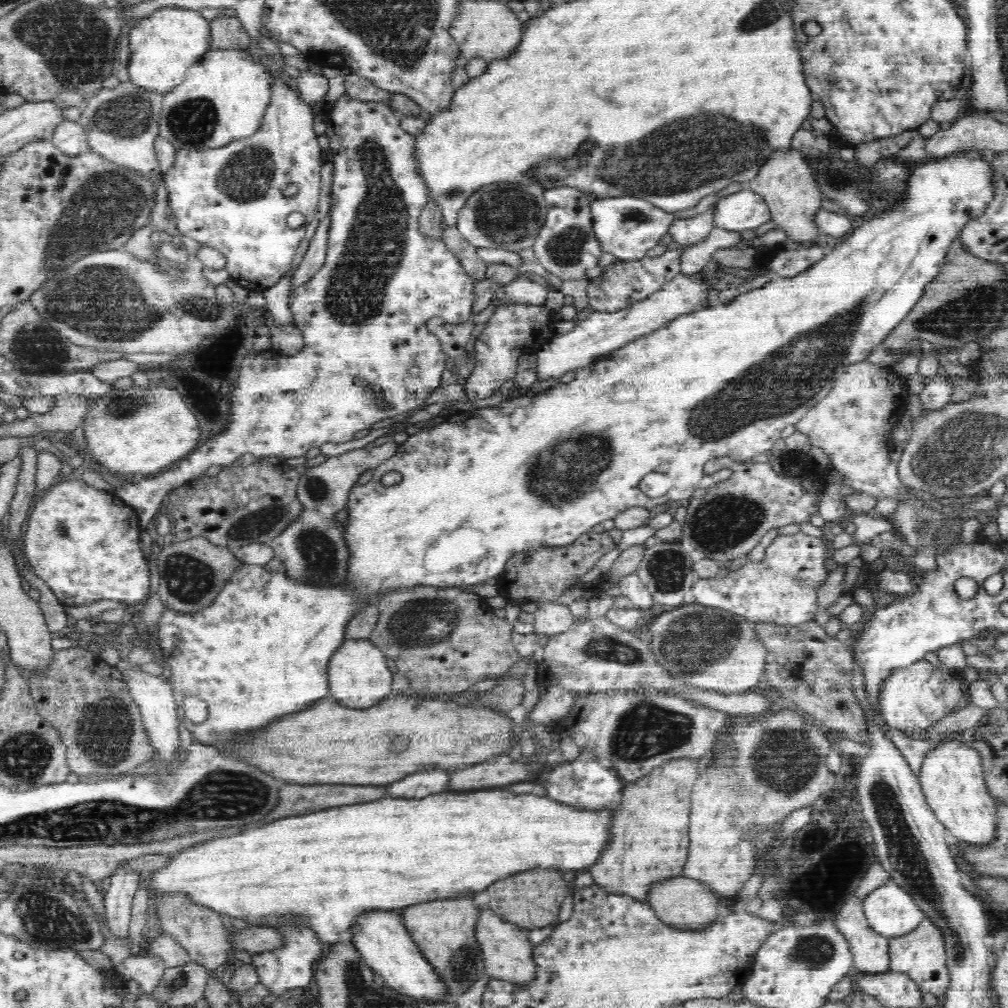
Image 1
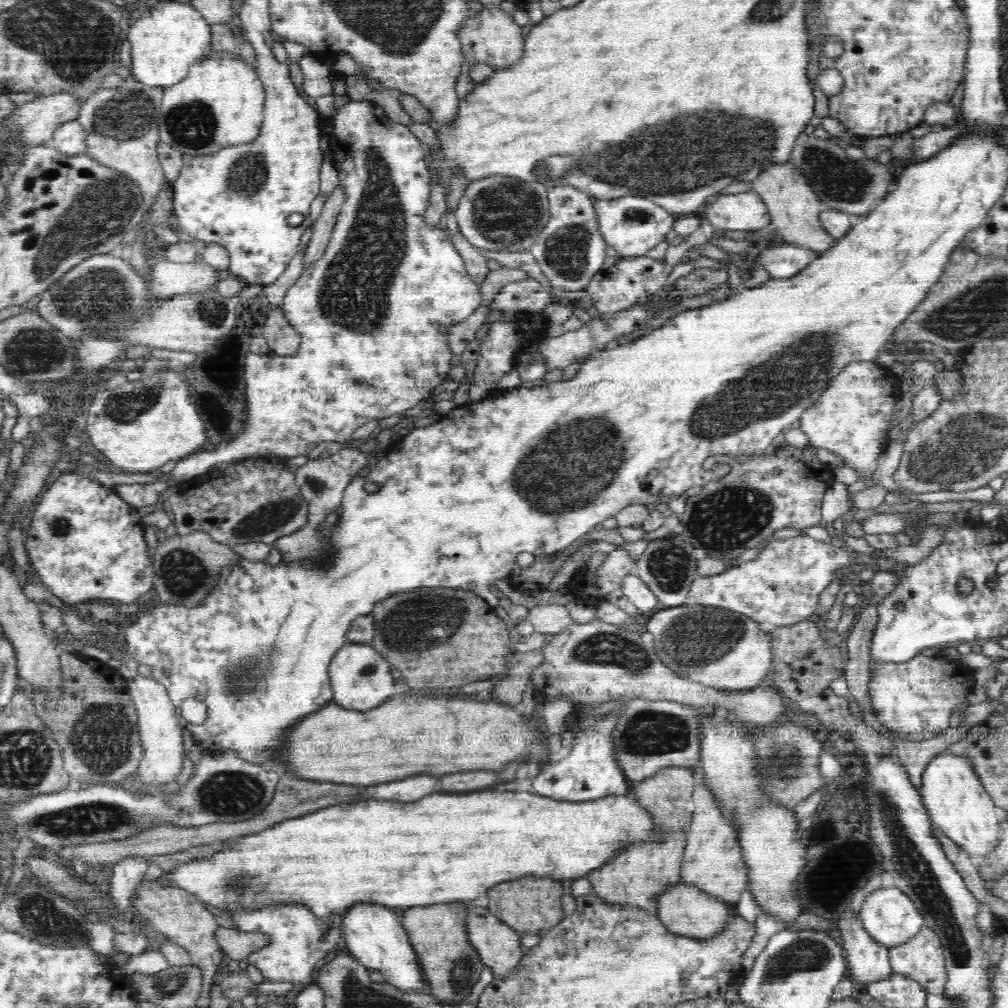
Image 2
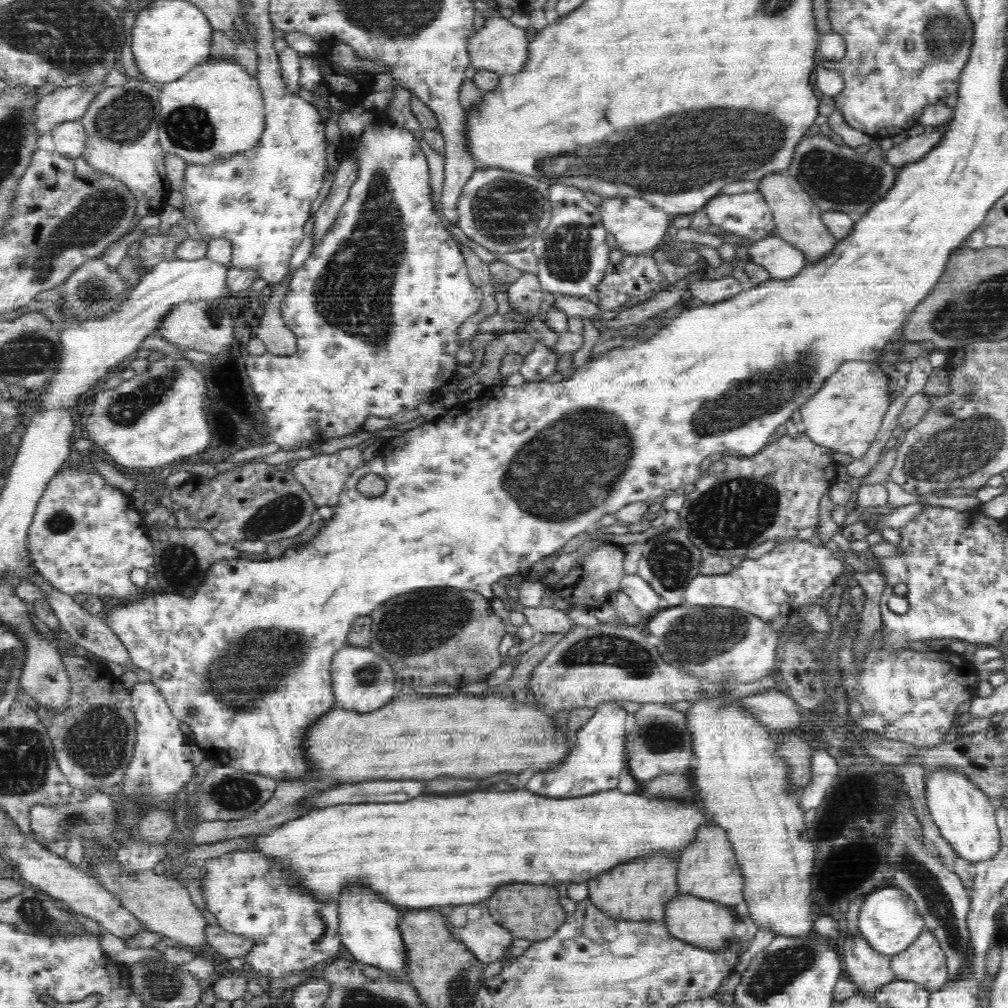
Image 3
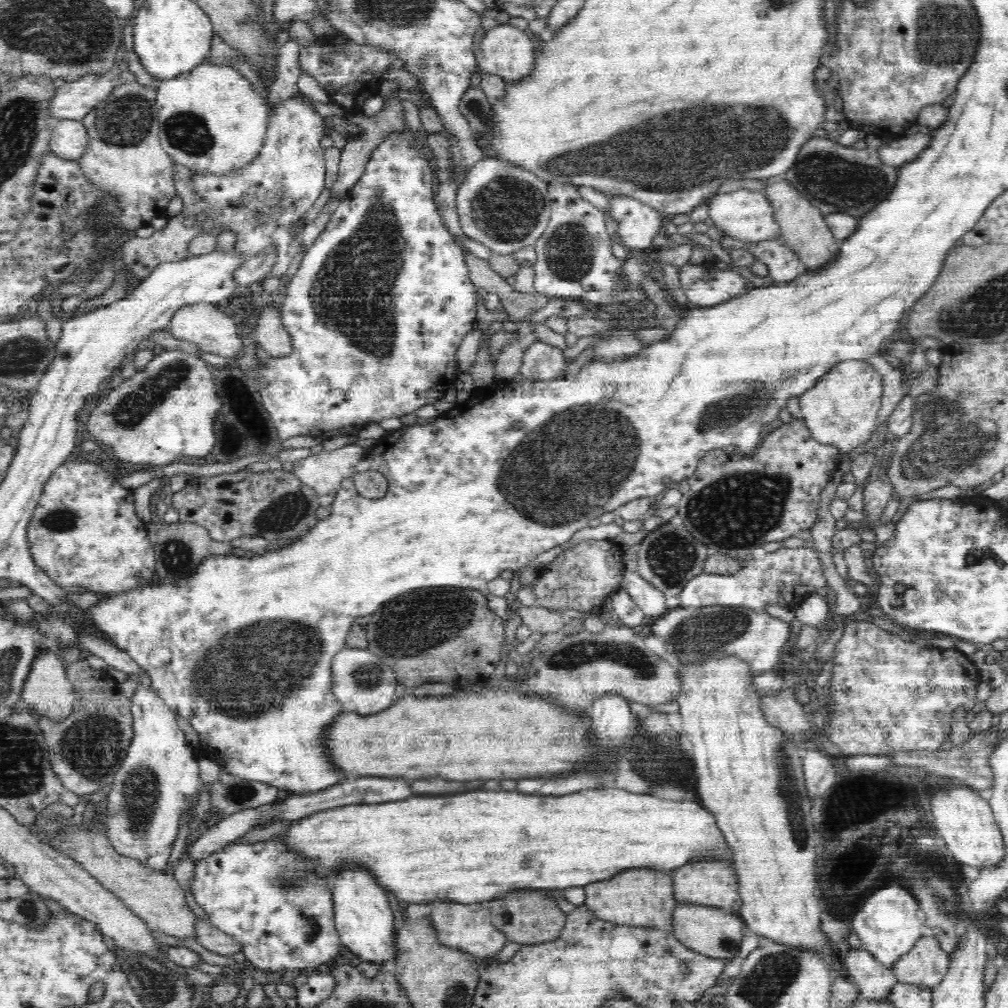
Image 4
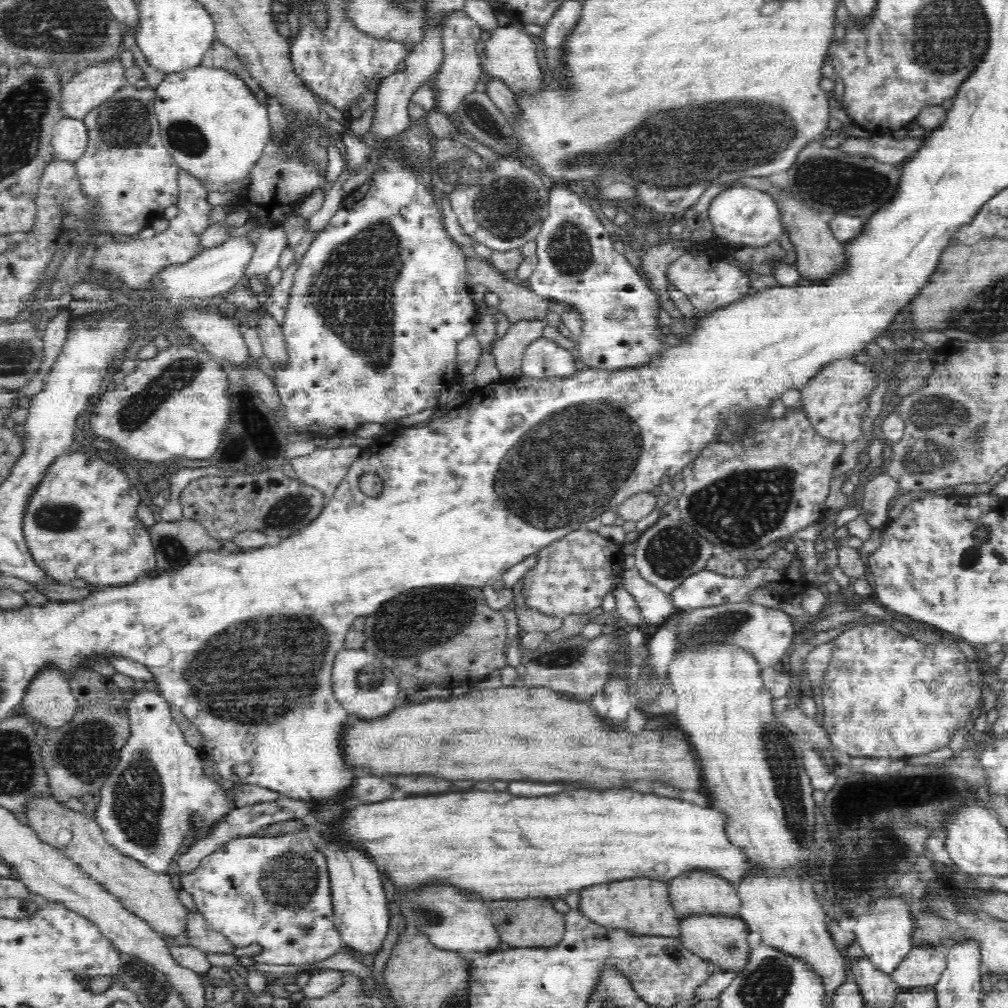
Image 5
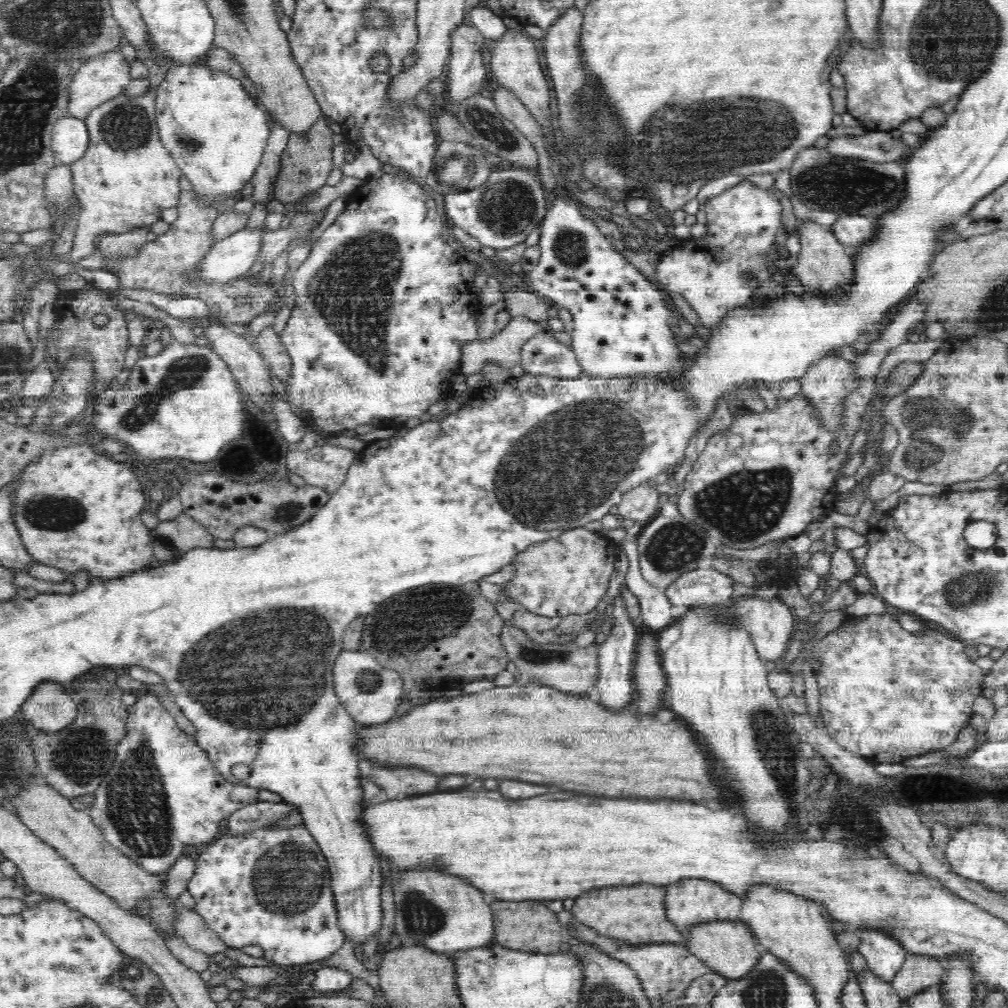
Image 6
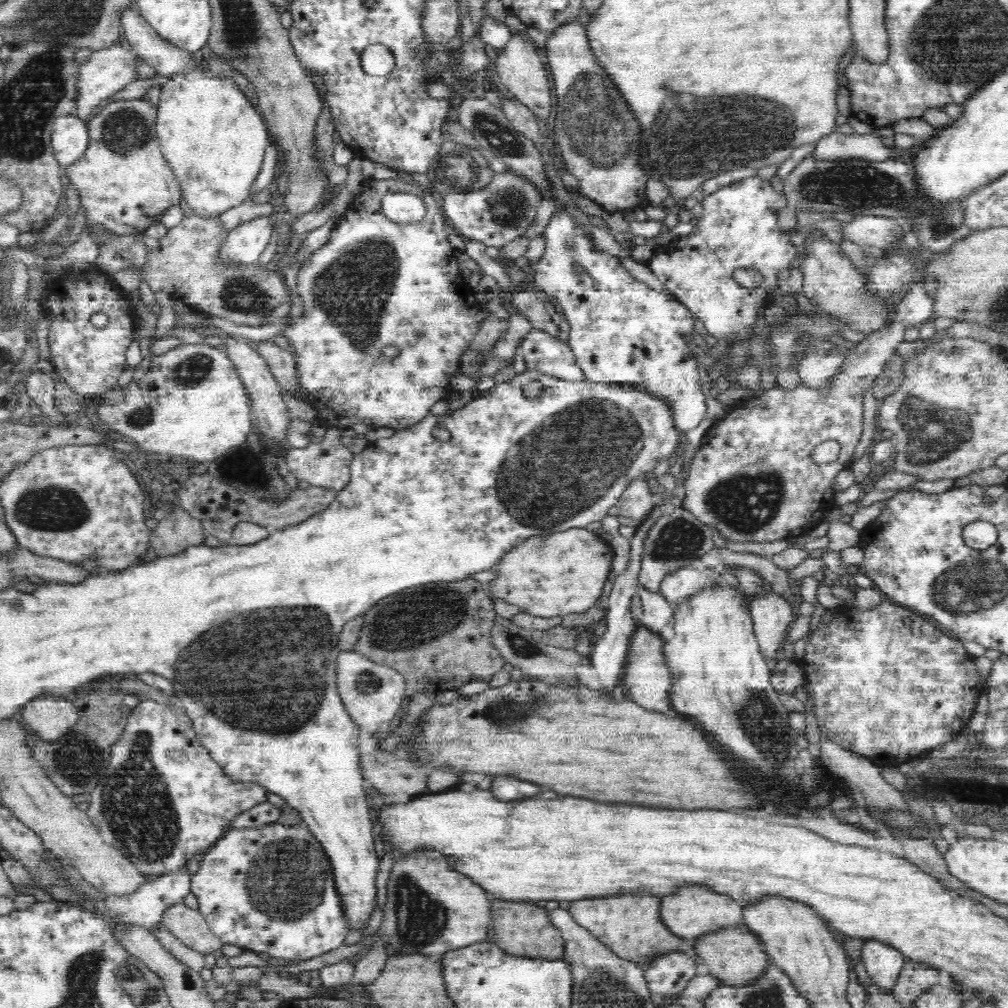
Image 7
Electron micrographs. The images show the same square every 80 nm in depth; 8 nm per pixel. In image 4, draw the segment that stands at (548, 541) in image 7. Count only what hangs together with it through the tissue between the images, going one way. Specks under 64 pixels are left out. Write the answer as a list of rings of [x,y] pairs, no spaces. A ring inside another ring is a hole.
[[[592,539],[562,554],[558,560],[546,566],[542,576],[534,582],[534,592],[542,608],[550,609],[550,612],[561,612],[562,608],[582,612],[592,611],[592,608],[599,610],[606,602],[606,598],[621,588],[625,570],[622,555],[623,552],[620,552],[616,546],[612,546],[610,541]]]

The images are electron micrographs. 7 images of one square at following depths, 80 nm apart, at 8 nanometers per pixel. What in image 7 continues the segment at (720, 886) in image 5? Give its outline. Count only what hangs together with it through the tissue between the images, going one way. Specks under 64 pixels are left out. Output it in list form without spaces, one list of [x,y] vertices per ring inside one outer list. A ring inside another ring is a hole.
[[[686,886],[686,890],[678,890],[678,894],[668,894],[662,898],[659,907],[662,924],[674,933],[674,936],[687,941],[697,940],[706,933],[717,932],[718,929],[744,927],[742,905],[726,898],[724,894],[714,894],[712,890],[698,890],[698,886]]]

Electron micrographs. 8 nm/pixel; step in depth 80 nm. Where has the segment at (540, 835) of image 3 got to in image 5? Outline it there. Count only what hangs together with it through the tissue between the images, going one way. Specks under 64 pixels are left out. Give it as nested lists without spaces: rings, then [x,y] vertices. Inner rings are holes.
[[[460,790],[460,792],[448,792],[448,794],[436,794],[436,796],[412,796],[412,798],[394,798],[384,800],[378,804],[366,804],[356,806],[345,814],[346,822],[340,822],[341,838],[350,842],[358,842],[374,862],[378,862],[378,870],[398,888],[398,890],[414,890],[414,886],[422,886],[422,882],[454,882],[454,886],[462,886],[462,890],[474,890],[478,898],[490,898],[490,900],[540,898],[540,897],[565,897],[572,890],[580,890],[582,886],[594,886],[604,882],[616,882],[632,876],[648,876],[654,880],[664,882],[688,872],[706,872],[722,876],[722,880],[737,884],[744,875],[755,873],[757,866],[750,863],[750,859],[740,851],[734,843],[729,841],[724,834],[724,814],[716,812],[712,808],[702,808],[690,802],[672,800],[672,798],[660,798],[654,794],[638,794],[632,790],[574,790],[572,794],[560,794],[560,796],[540,796],[540,798],[518,798],[508,792],[480,792],[480,790]]]

